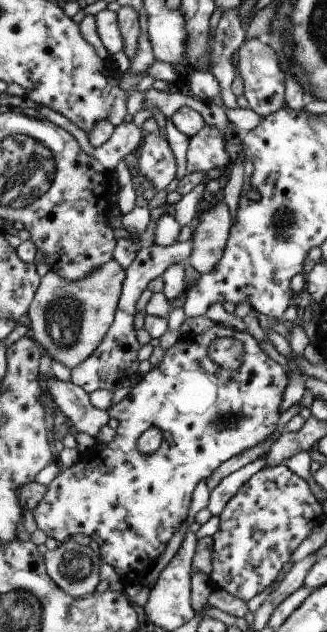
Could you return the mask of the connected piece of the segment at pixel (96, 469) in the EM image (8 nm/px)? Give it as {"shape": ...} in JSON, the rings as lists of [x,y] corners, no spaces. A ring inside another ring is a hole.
{"shape":[[[216,324],[210,331],[197,334],[193,339],[191,337],[181,337],[181,341],[166,351],[163,363],[159,367],[152,367],[151,371],[143,375],[142,381],[127,396],[108,409],[109,415],[119,421],[119,426],[115,429],[116,435],[114,439],[107,445],[97,446],[95,452],[85,453],[82,456],[83,458],[80,458],[71,467],[63,468],[62,473],[47,486],[47,492],[43,497],[43,501],[40,501],[36,509],[33,510],[34,521],[38,529],[43,530],[49,537],[61,543],[70,542],[78,533],[88,535],[91,540],[99,545],[102,560],[114,568],[114,571],[124,584],[141,584],[143,579],[149,575],[149,571],[155,567],[157,559],[165,553],[165,549],[167,549],[167,545],[169,545],[169,541],[171,541],[175,532],[179,531],[179,527],[181,527],[183,522],[185,523],[187,515],[189,515],[193,491],[199,485],[199,481],[203,481],[203,479],[207,479],[207,477],[213,475],[215,469],[219,469],[231,457],[235,457],[235,455],[239,455],[239,453],[243,453],[243,451],[263,443],[272,434],[277,435],[275,431],[277,429],[277,423],[279,423],[279,417],[281,417],[281,405],[283,405],[283,396],[287,385],[289,385],[288,373],[285,372],[285,369],[277,361],[273,361],[261,349],[261,343],[259,343],[255,336],[251,336],[248,332],[241,332],[237,331],[237,329],[231,329],[231,327],[225,327],[225,325]],[[220,338],[234,338],[243,343],[246,354],[243,355],[242,366],[239,371],[229,371],[229,369],[221,367],[219,363],[211,359],[210,346]],[[150,427],[161,429],[164,435],[164,441],[157,453],[147,455],[139,452],[138,441],[141,435],[143,435],[143,432],[147,431]]]}

